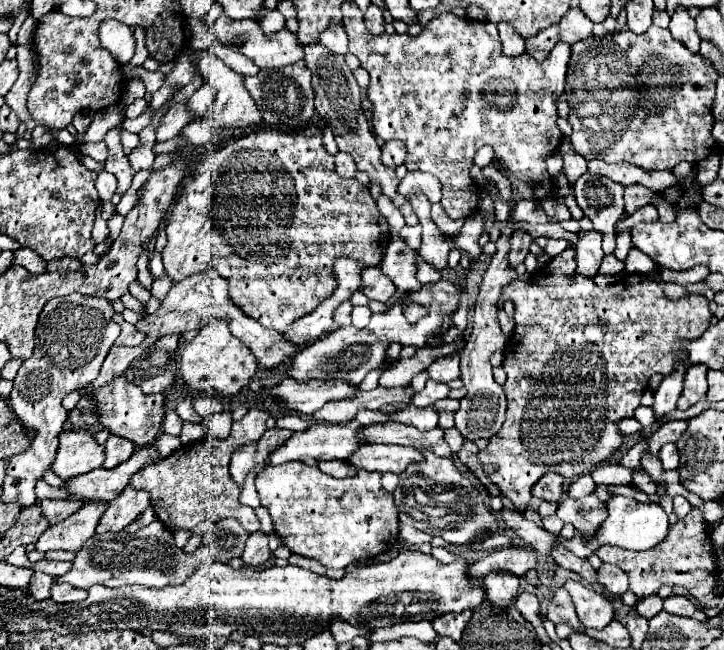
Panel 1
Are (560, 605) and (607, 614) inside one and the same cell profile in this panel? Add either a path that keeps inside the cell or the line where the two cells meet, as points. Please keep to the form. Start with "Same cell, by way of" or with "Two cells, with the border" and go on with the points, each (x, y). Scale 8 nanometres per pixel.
Two cells, with the border (564, 587), (565, 590), (567, 590), (567, 592), (569, 592), (569, 594), (571, 595), (580, 623), (583, 624), (583, 626), (586, 629)

